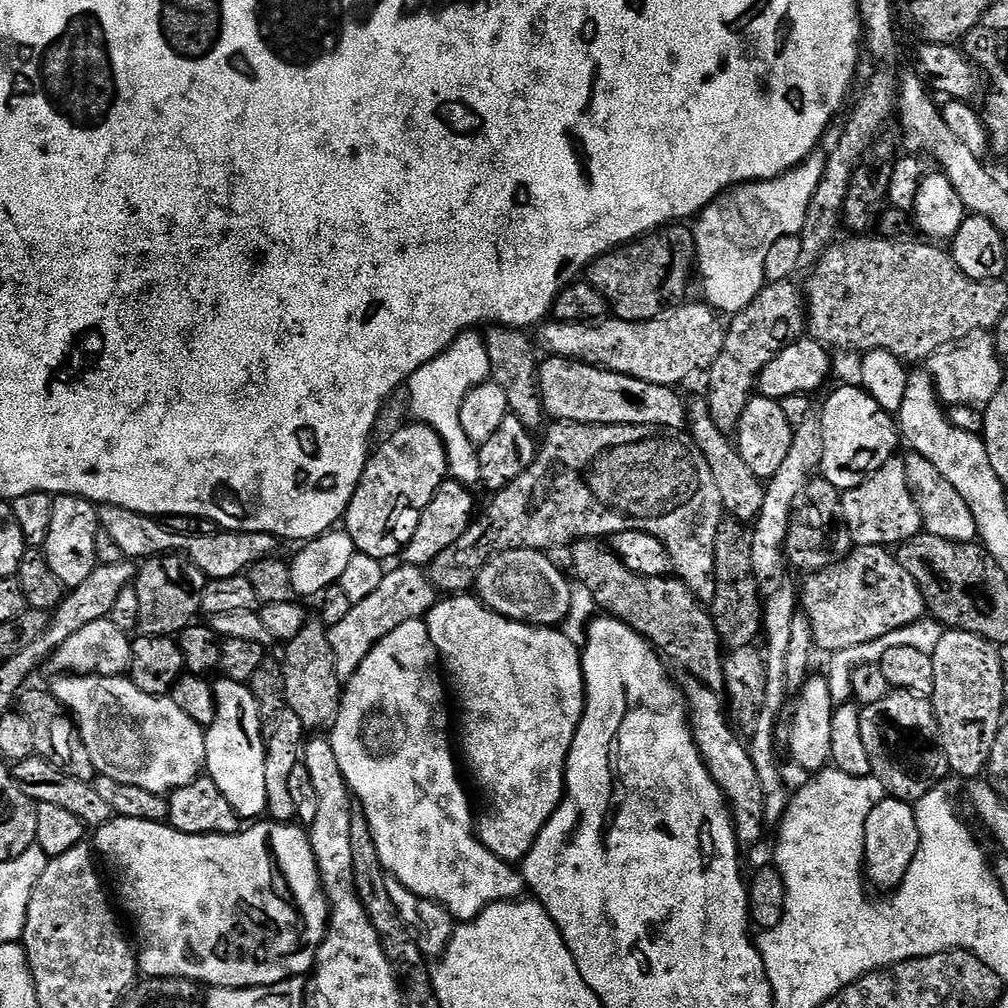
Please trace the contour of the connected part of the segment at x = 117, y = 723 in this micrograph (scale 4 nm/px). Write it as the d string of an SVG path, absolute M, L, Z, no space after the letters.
M61 675L58 680L50 685L50 691L56 697L59 704L64 705L65 709L70 713L76 726L80 730L80 737L86 746L86 750L90 750L90 762L94 762L97 773L106 778L114 778L114 782L126 782L126 786L138 786L138 790L150 790L150 794L158 794L167 797L169 794L176 792L182 786L190 786L190 782L194 782L205 771L208 763L208 755L206 754L206 742L204 741L205 729L201 728L198 722L194 722L194 718L190 718L190 714L178 710L178 706L172 701L171 695L151 696L150 694L142 694L142 690L138 690L138 686L134 686L131 678L121 676L85 676L85 675Z

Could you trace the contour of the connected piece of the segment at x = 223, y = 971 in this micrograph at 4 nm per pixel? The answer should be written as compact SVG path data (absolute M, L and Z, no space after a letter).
M117 816L95 829L95 855L99 857L102 864L102 859L104 859L104 864L108 867L113 882L116 883L116 892L120 895L119 907L121 909L124 907L128 911L128 916L136 927L138 968L145 977L177 976L183 980L195 980L201 986L212 988L270 988L274 984L281 984L283 980L303 977L305 975L303 972L311 973L315 969L316 952L322 946L324 939L328 937L330 909L328 893L325 892L324 883L320 880L320 871L316 865L312 844L308 840L308 832L296 822L291 824L260 823L264 822L253 823L232 836L199 836L198 834L182 834L167 823L155 824L138 818Z

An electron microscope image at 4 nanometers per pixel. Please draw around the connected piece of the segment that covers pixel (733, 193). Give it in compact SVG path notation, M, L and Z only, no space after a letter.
M813 154L803 164L773 180L735 185L722 192L700 213L698 224L692 230L696 266L702 276L705 301L716 311L736 315L765 286L765 264L770 248L779 238L803 233L806 212L821 181L825 163L823 155Z

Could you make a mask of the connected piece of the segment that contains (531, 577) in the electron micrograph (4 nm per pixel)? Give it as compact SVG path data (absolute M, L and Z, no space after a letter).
M511 548L492 557L480 570L474 589L475 595L486 607L511 620L522 620L537 626L560 626L572 612L573 581L564 577L564 572L551 560L548 552L533 548Z

